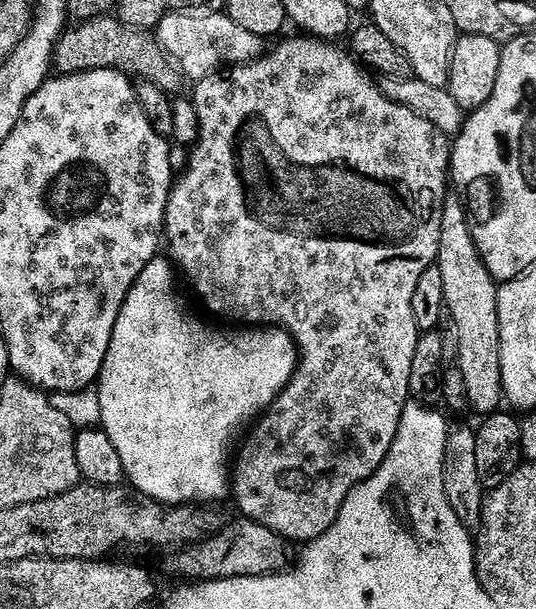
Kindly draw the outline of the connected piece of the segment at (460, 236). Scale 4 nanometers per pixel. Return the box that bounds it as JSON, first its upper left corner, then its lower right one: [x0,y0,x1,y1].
[438,193,505,416]

